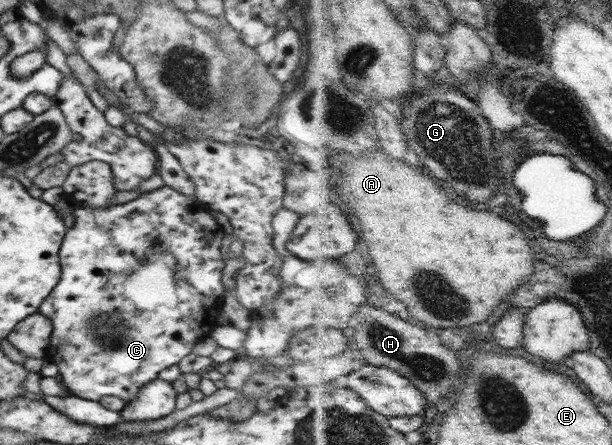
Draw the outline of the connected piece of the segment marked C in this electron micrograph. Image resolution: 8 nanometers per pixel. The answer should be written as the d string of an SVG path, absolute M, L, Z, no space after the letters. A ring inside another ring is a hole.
M162 186L148 194L123 204L112 205L108 209L92 209L92 207L75 207L73 210L74 225L67 228L66 235L59 249L59 262L61 265L61 277L56 287L50 291L48 297L38 307L40 314L48 317L53 324L51 343L47 350L47 358L50 363L58 367L58 379L61 385L67 388L70 395L100 402L102 396L117 396L125 405L134 402L142 387L155 381L164 369L177 365L184 357L191 354L196 344L211 337L214 329L220 325L223 314L224 284L222 273L225 260L220 254L220 243L225 236L219 227L218 231L206 231L202 225L192 221L188 215L192 211L192 205L196 202L194 197L186 197L180 191L170 186ZM132 273L138 275L140 285L132 285Z

